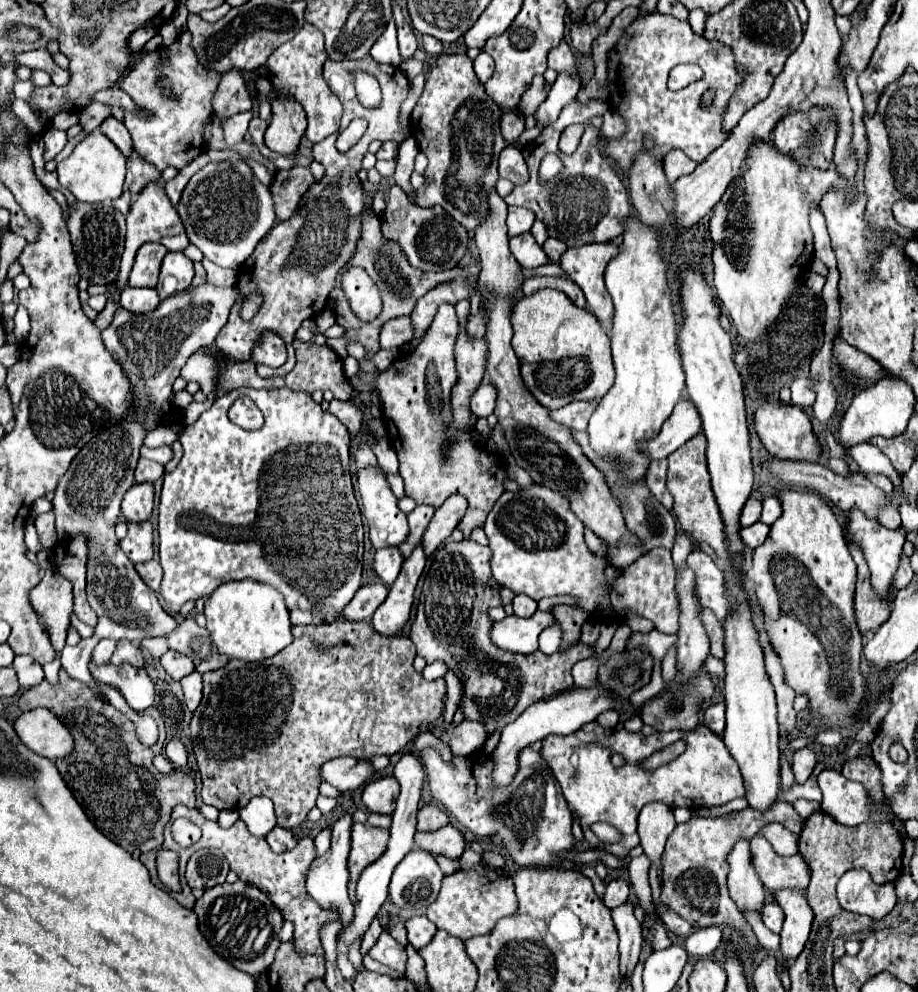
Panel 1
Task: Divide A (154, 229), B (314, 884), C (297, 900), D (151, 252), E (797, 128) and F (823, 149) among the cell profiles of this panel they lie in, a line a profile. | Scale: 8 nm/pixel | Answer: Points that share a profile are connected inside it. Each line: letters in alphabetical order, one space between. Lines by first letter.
A
B
C
D
E F

